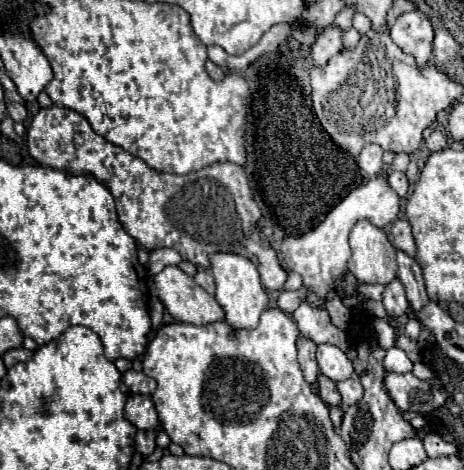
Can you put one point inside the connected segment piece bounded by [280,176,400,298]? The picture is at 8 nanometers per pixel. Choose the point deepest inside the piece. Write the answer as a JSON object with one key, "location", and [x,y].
{"location":[319,256]}

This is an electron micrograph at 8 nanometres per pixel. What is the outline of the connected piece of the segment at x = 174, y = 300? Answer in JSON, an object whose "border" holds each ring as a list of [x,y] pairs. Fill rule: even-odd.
{"border":[[[166,266],[154,276],[154,284],[164,308],[180,322],[204,326],[224,318],[224,310],[214,296],[204,292],[204,288],[178,266]]]}

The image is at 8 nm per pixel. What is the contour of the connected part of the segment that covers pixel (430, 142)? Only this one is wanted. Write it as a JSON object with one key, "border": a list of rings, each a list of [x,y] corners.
{"border":[[[434,130],[434,132],[426,138],[426,146],[428,146],[430,150],[442,150],[444,146],[448,146],[448,144],[446,144],[446,136],[444,136],[440,130]]]}

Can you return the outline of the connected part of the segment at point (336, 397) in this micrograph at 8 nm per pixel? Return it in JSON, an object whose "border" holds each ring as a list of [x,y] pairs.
{"border":[[[318,376],[318,384],[320,384],[320,398],[328,404],[328,406],[340,406],[340,394],[336,390],[336,384],[332,380],[328,380],[326,376]]]}

